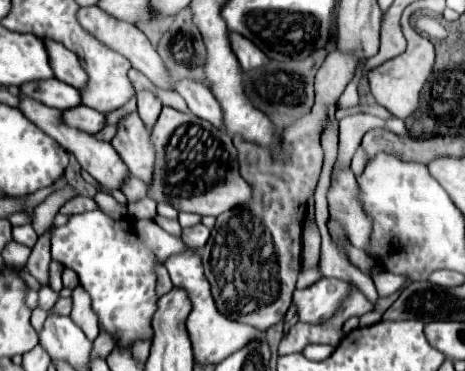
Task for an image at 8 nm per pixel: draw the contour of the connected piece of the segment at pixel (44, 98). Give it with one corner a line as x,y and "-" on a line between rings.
47,78
45,82
27,82
27,84
21,84
19,90
23,96
37,98
37,102
57,110
65,110
81,104
79,92
57,78

